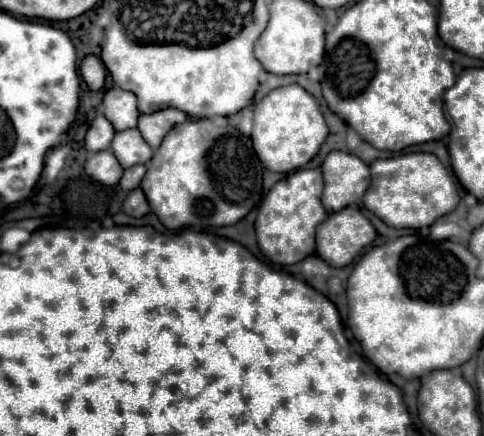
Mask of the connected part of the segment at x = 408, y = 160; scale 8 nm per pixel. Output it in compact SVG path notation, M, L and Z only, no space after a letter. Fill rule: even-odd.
M405 152L370 165L371 186L363 196L363 206L391 228L425 228L437 218L455 210L460 196L454 179L435 154Z

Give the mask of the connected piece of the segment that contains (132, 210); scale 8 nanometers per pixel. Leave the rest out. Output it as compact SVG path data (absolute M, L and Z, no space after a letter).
M135 188L127 194L123 202L123 210L127 216L133 216L133 218L143 218L145 214L149 214L149 206L147 206L147 200L141 188Z

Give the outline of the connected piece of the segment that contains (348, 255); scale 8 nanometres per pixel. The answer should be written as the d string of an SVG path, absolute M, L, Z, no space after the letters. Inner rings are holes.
M347 206L327 220L317 230L317 256L329 266L343 268L375 240L373 224L361 214L357 206Z

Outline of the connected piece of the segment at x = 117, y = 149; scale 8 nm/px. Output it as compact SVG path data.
M137 128L117 132L111 142L111 152L115 158L119 158L119 164L123 168L131 168L135 164L147 164L153 158L153 150L143 142Z

